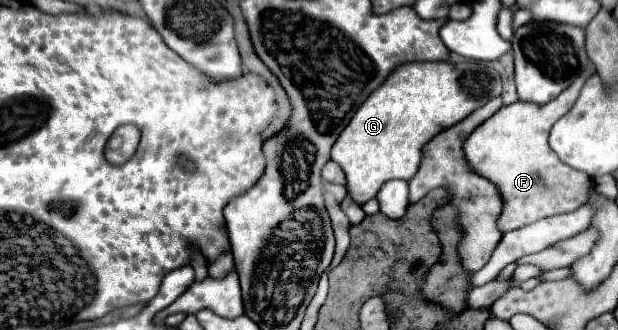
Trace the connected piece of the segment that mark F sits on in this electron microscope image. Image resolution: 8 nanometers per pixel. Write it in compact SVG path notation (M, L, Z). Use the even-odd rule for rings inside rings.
M589 67L577 81L573 81L573 85L569 85L569 89L565 89L565 93L559 93L559 97L547 101L545 105L533 105L525 101L503 105L467 137L463 147L469 165L475 169L475 173L493 181L505 199L505 209L497 223L503 233L549 215L575 211L587 203L591 193L589 175L561 163L551 151L547 137L553 123L573 107L573 101L577 101L581 85L585 85L585 77L589 77L589 73L595 71Z

